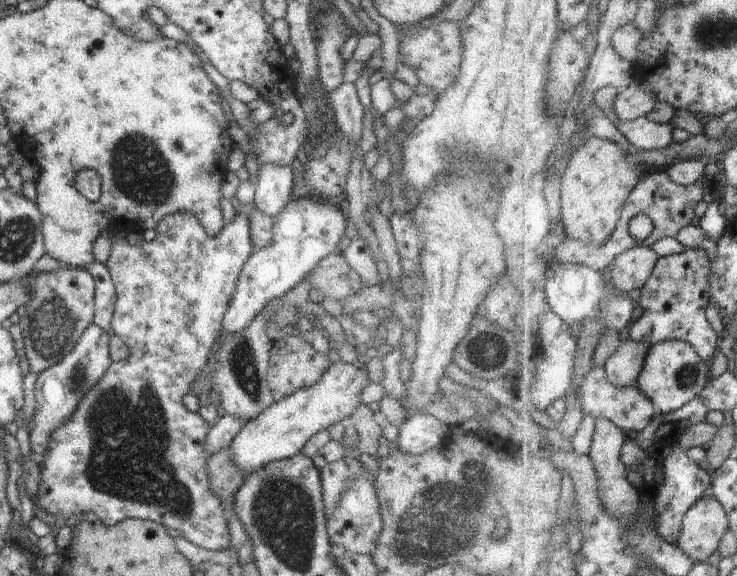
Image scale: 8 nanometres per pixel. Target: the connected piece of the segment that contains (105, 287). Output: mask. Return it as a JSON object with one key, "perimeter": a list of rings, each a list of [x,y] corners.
{"perimeter":[[[94,260],[85,268],[95,282],[95,313],[93,323],[107,331],[111,327],[111,318],[115,309],[115,288],[106,265]]]}

